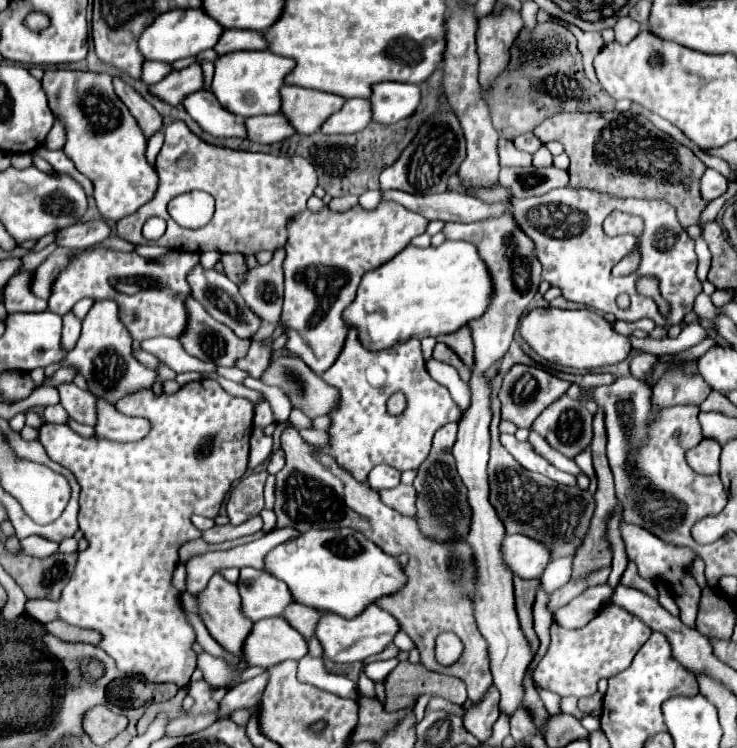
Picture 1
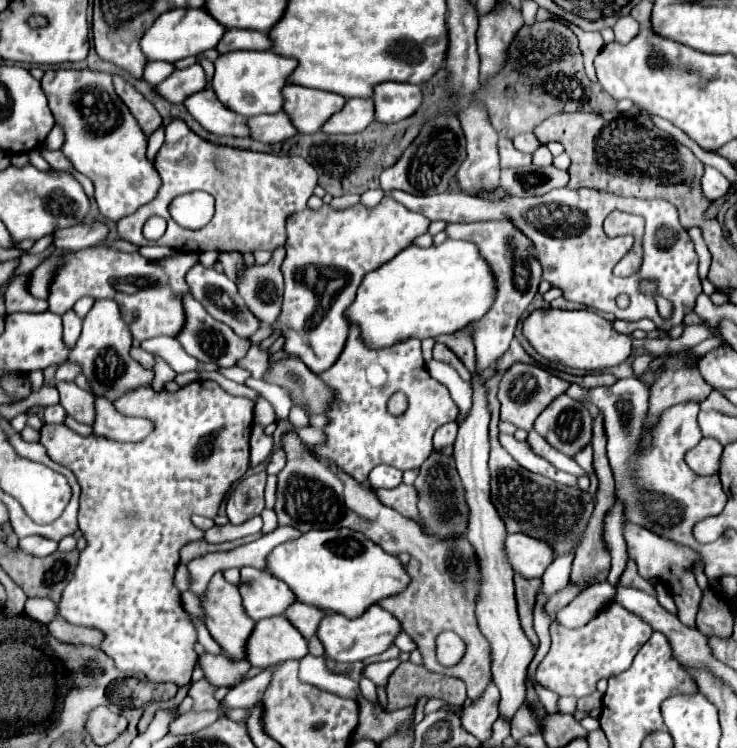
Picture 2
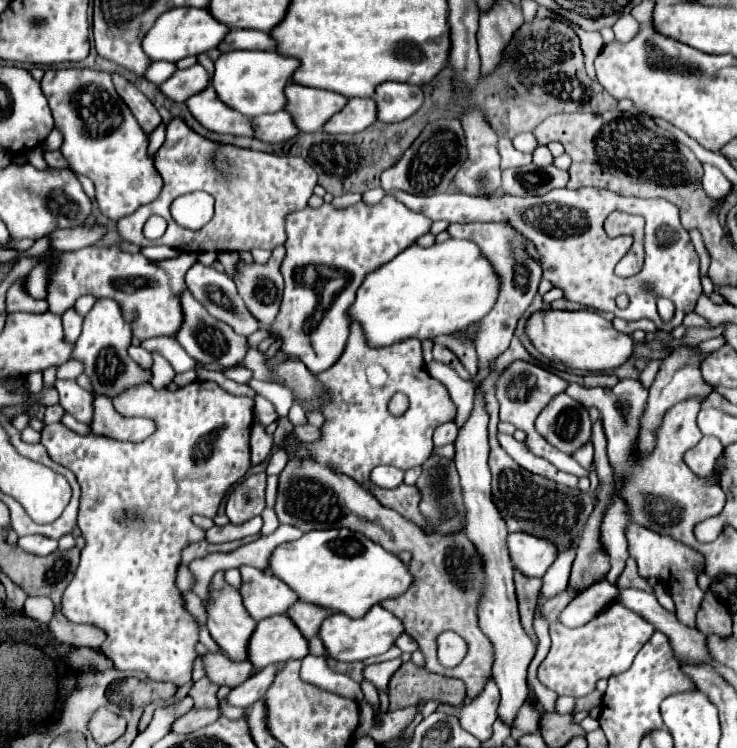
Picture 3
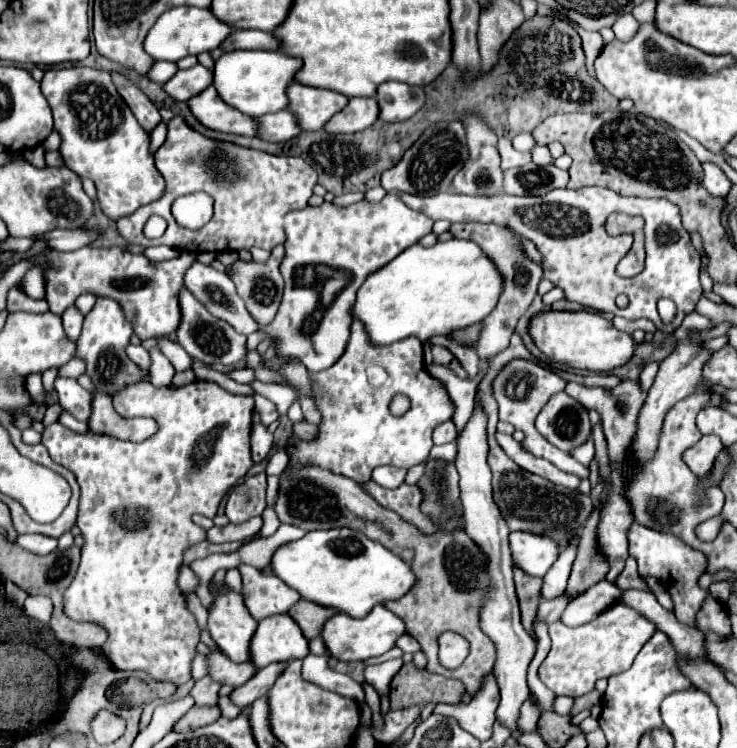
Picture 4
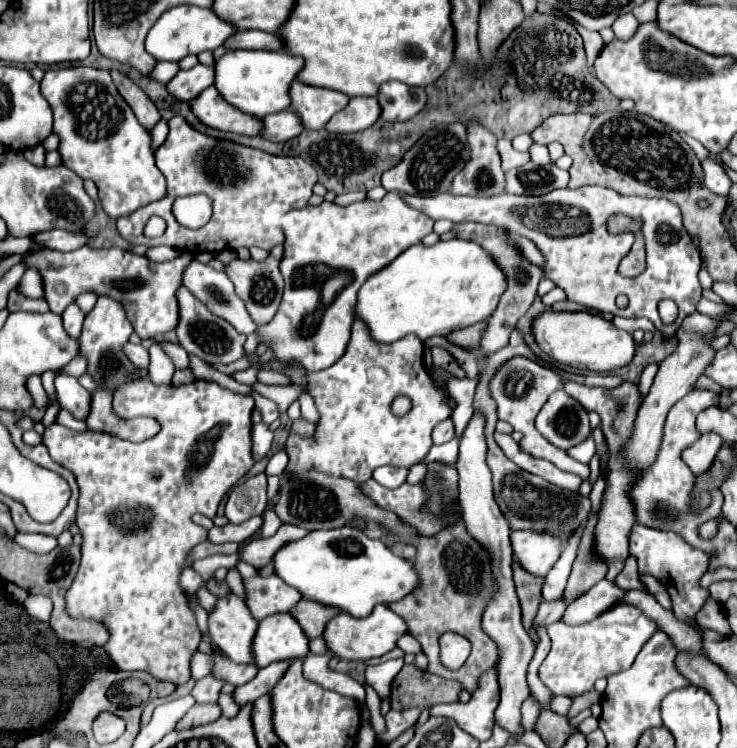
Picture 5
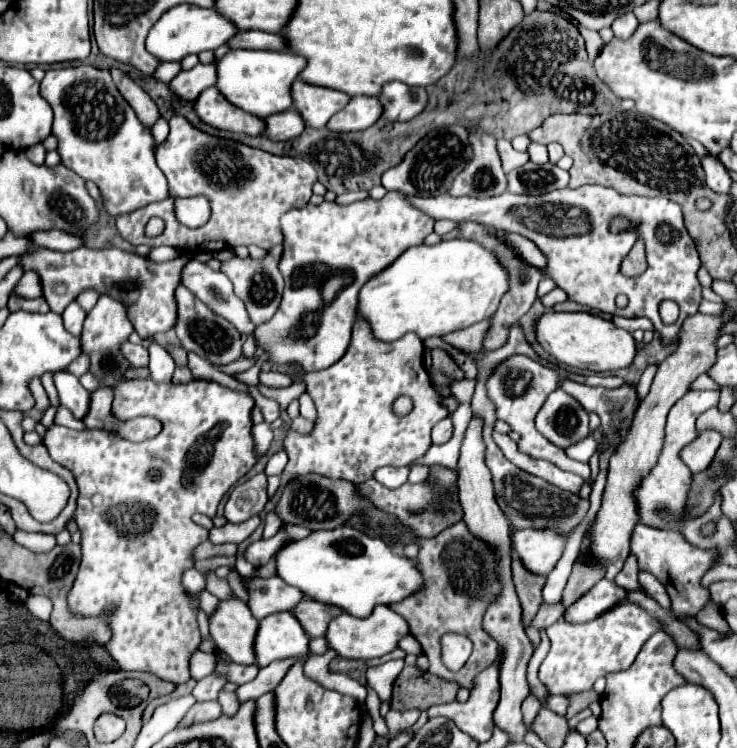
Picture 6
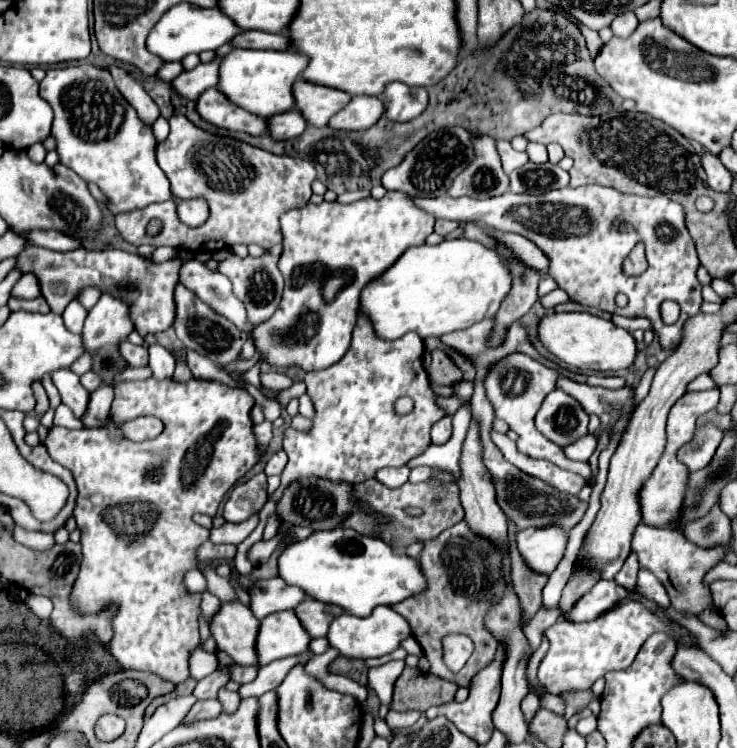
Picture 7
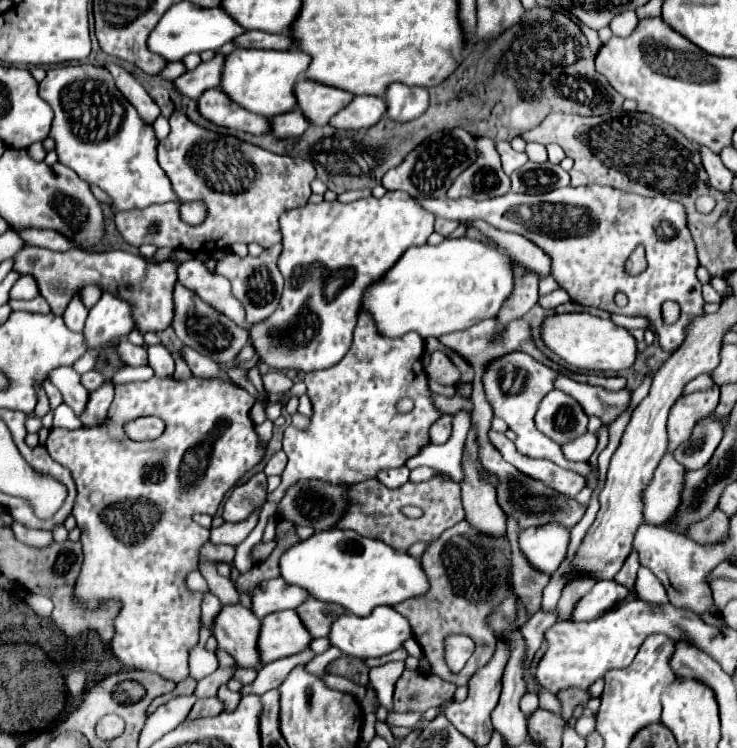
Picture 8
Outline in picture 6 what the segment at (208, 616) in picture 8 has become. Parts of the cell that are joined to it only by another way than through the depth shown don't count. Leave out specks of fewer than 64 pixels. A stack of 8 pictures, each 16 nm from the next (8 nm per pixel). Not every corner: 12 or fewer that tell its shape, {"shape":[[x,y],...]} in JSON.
{"shape":[[200,590],[200,606],[210,616],[216,608],[216,596]]}

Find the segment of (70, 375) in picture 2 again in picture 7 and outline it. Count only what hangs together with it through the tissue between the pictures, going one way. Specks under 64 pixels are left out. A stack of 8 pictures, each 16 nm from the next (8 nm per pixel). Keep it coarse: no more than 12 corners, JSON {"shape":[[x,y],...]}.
{"shape":[[82,354],[68,368],[82,376],[90,370],[90,356]]}

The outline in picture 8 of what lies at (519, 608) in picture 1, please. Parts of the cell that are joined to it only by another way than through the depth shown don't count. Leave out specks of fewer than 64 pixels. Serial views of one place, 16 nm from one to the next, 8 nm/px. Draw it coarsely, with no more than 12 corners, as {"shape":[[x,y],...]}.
{"shape":[[508,518],[512,584],[528,616],[540,610],[550,576],[518,550],[518,524]]}

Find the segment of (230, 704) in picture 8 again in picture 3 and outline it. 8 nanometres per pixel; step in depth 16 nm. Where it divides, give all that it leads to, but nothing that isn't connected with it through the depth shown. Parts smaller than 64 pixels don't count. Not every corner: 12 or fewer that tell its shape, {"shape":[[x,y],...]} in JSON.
{"shape":[[226,698],[219,701],[222,714],[239,719],[247,716],[245,709],[230,706]]}

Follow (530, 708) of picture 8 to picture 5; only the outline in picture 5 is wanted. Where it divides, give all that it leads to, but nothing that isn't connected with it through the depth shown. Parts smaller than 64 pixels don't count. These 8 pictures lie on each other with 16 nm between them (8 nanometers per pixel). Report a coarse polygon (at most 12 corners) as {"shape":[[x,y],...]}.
{"shape":[[530,696],[522,704],[522,728],[534,730],[540,704]]}

